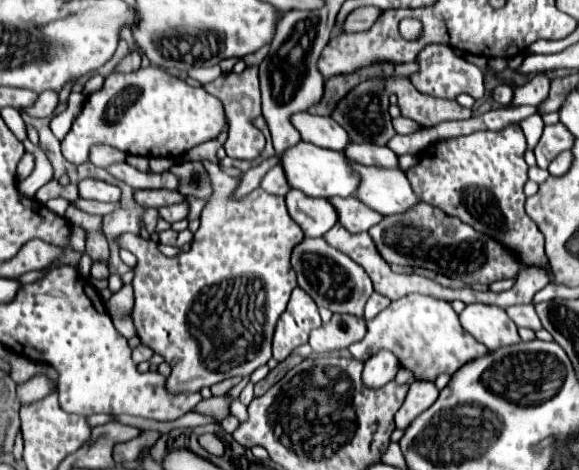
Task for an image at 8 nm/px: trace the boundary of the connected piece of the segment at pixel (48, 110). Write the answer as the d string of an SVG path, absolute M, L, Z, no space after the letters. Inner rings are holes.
M47 90L43 94L39 94L35 106L27 108L25 112L29 116L35 116L35 118L47 118L47 116L53 116L55 110L59 106L59 92L53 92L53 90Z

